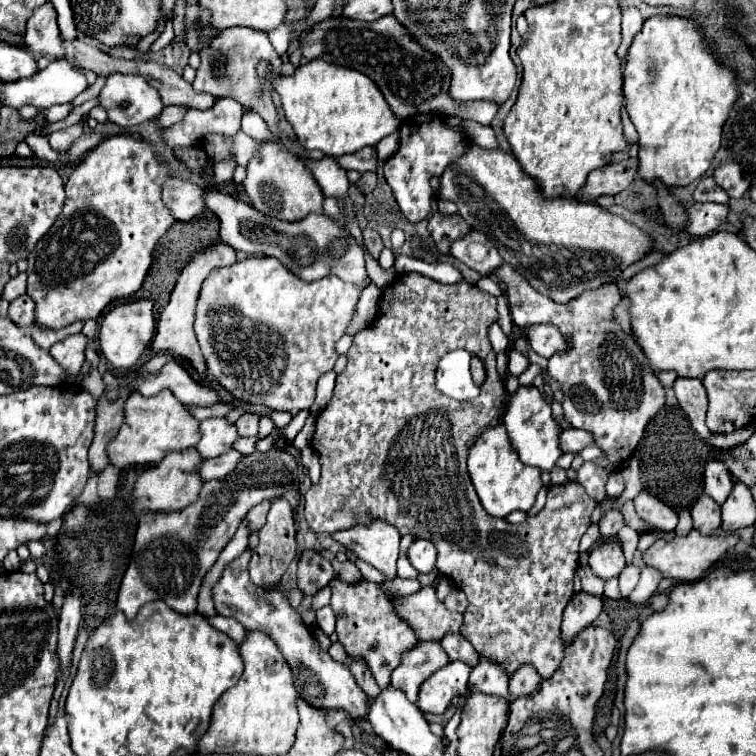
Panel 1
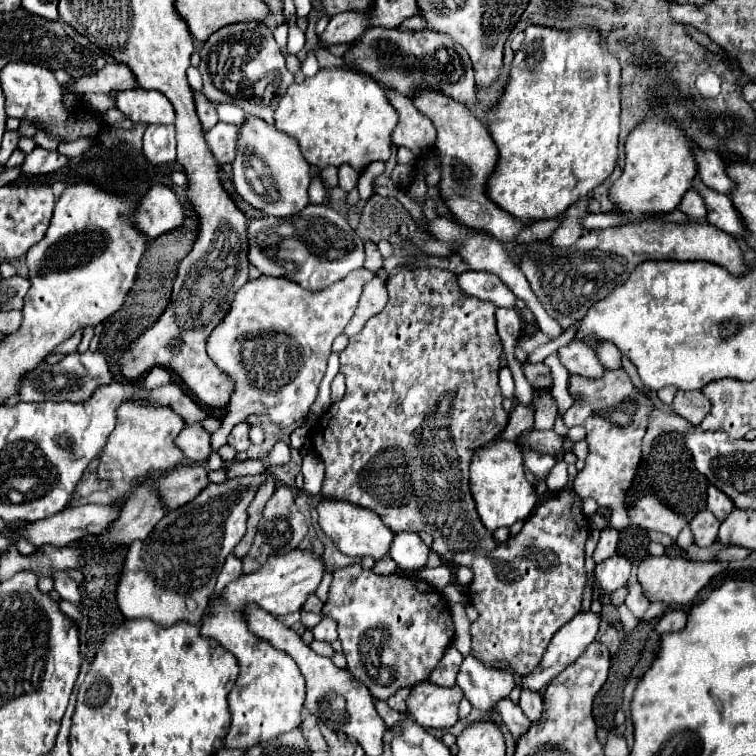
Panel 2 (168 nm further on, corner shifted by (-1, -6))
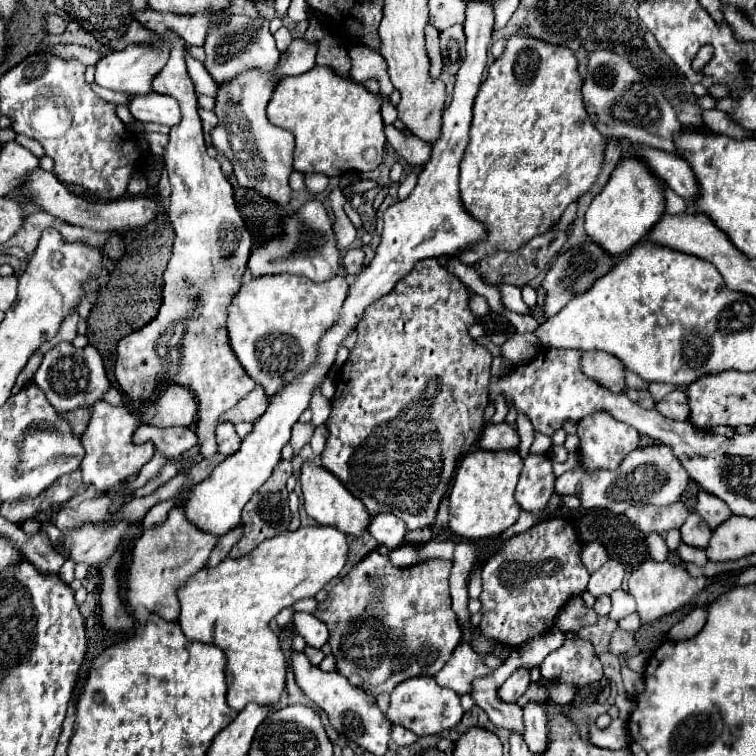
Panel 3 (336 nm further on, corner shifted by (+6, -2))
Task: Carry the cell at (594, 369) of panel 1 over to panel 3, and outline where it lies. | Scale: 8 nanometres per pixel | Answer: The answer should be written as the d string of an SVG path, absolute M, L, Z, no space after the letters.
M597 411L577 423L577 435L579 435L579 455L581 455L581 465L585 467L587 473L599 471L599 469L609 469L617 471L621 461L639 447L639 433L635 427L625 425L617 421L611 413L607 411Z

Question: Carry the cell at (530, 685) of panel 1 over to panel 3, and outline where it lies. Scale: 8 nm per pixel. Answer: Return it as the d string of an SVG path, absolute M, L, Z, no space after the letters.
M529 701L523 707L523 723L525 723L523 737L527 739L529 749L533 751L533 755L543 753L547 747L547 719L543 705L537 701Z

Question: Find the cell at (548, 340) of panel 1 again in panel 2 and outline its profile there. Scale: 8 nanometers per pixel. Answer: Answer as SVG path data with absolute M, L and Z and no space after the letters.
M570 341L566 347L562 347L558 351L562 365L572 373L572 375L580 375L580 377L588 377L588 379L598 379L606 373L604 365L600 363L598 355L594 353L592 347L588 347L586 343L576 343Z

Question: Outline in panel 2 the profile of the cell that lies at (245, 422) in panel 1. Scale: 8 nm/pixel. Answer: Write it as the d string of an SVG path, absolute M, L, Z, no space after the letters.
M238 423L232 433L228 435L228 445L236 451L246 451L250 447L250 439L248 439L248 431L250 431L250 425L248 423Z

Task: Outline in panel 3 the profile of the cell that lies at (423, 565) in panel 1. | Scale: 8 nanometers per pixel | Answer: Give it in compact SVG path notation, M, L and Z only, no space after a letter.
M375 515L369 523L369 533L387 549L399 549L407 543L407 525L397 515Z

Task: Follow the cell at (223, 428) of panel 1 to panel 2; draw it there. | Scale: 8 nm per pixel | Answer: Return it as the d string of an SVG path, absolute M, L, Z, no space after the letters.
M198 423L186 425L178 433L174 443L188 459L206 459L212 451L210 449L210 433L206 429L202 429Z

